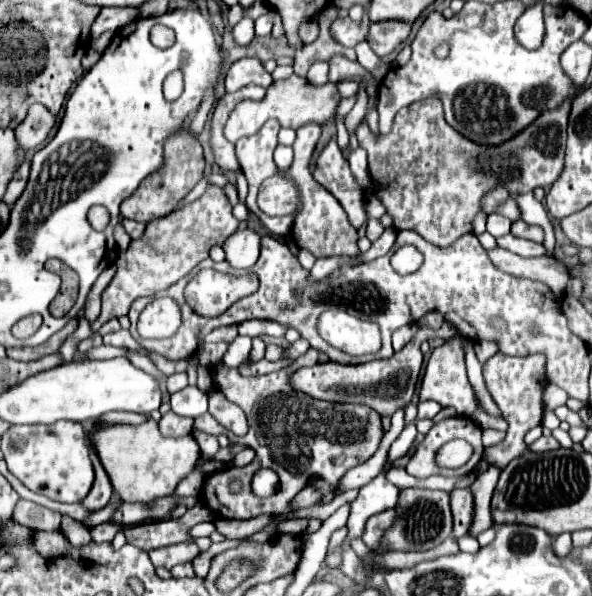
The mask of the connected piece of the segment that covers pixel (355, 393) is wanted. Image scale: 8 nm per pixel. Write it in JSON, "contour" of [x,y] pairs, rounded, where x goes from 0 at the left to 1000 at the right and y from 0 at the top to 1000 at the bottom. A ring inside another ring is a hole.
{"contour":[[[750,539],[747,550],[730,555],[721,549],[709,549],[699,564],[676,591],[669,591],[662,601],[652,604],[628,604],[618,611],[605,614],[581,614],[568,607],[544,607],[530,611],[520,617],[503,617],[493,631],[490,641],[500,654],[517,658],[527,668],[551,671],[551,674],[591,674],[591,678],[618,678],[632,685],[645,701],[662,698],[669,688],[686,685],[696,674],[706,628],[713,617],[713,591],[709,591],[709,574],[721,567],[747,567],[757,570],[774,559],[770,550]]]}

